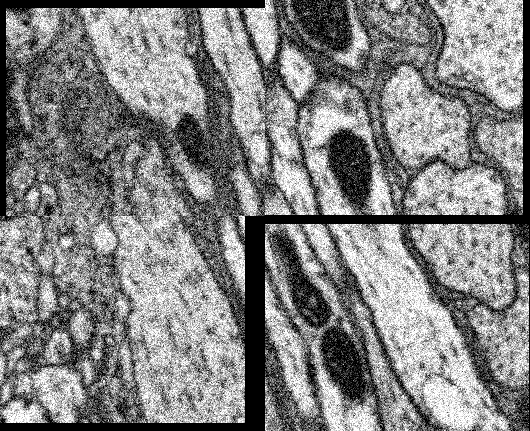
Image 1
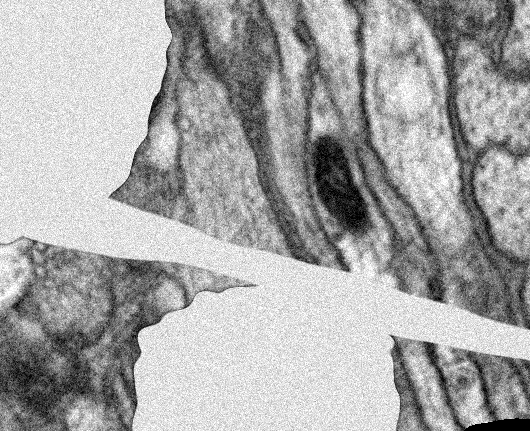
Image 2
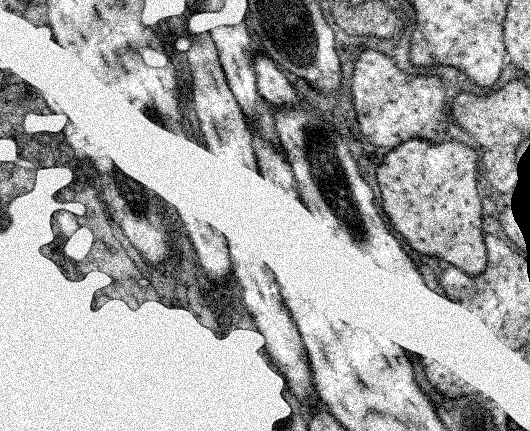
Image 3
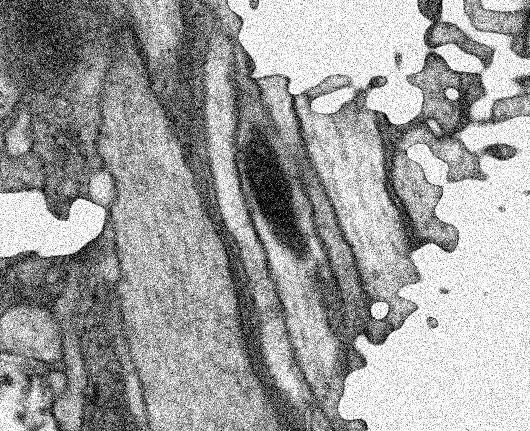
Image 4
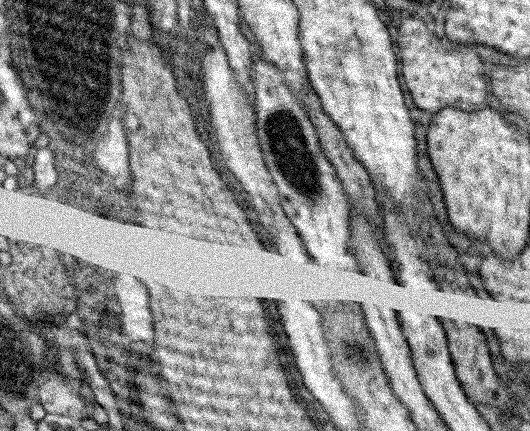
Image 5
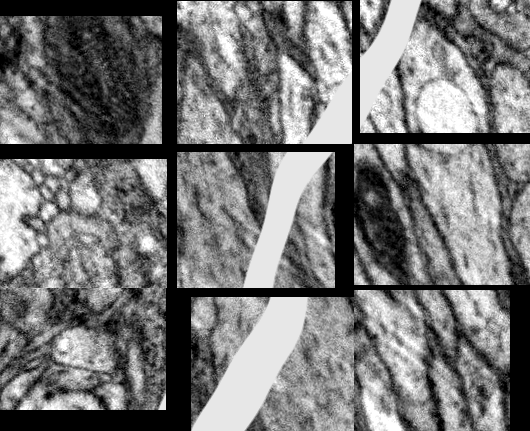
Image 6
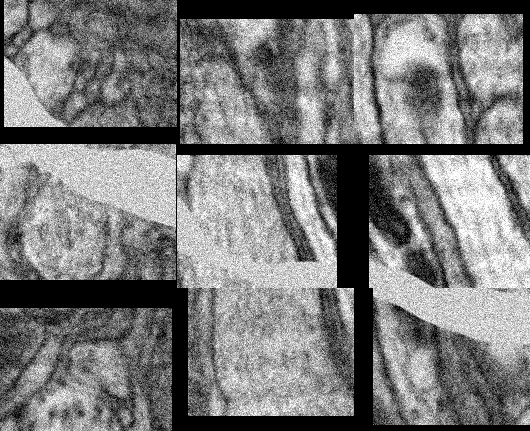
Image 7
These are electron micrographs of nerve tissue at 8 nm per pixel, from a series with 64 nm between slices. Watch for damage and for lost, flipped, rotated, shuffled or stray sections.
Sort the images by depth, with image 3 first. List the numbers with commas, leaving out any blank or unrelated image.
3, 1, 7, 4, 6, 2, 5

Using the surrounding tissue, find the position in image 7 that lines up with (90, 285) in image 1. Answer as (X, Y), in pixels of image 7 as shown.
(159, 232)

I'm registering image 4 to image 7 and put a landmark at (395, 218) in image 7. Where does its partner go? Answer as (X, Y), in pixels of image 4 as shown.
(293, 231)

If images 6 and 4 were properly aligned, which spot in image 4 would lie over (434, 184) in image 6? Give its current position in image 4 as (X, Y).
(319, 133)

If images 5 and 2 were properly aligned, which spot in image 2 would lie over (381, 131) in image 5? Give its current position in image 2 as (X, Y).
(427, 169)

